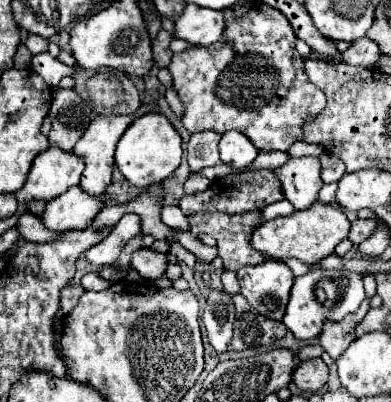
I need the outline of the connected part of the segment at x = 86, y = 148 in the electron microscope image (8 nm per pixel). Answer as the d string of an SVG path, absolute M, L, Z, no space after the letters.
M150 102L142 105L133 115L105 115L105 117L97 117L89 123L83 137L73 147L75 155L85 159L85 171L83 171L81 183L79 183L81 189L85 189L85 193L91 193L91 195L103 195L105 193L105 189L111 185L111 171L113 171L113 165L115 165L113 155L115 155L115 145L117 145L119 137L131 125L131 121L145 113L155 111L155 106L156 102Z

